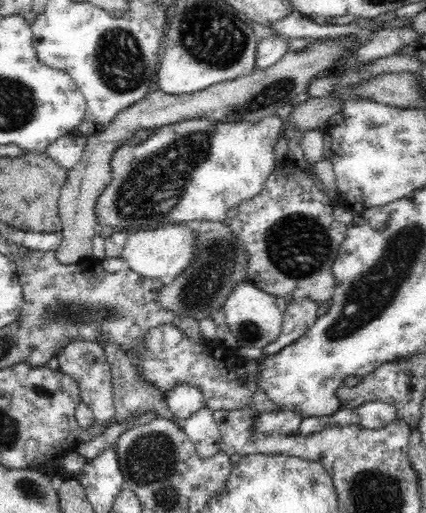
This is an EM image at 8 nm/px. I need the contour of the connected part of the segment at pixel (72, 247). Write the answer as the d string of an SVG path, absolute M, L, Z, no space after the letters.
M353 35L312 39L304 49L287 52L278 63L264 69L256 68L246 77L218 83L208 89L181 96L152 90L140 101L117 113L108 125L87 136L85 152L75 167L67 171L67 178L62 184L58 198L63 233L61 246L55 252L58 263L70 265L92 257L92 238L99 229L95 207L98 197L112 179L112 153L124 143L128 143L138 129L151 132L155 128L186 118L208 118L214 122L257 122L274 113L276 107L290 103L296 95L304 93L314 78L331 72L341 59L354 53L358 46L359 41Z

